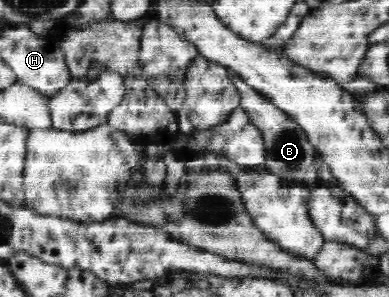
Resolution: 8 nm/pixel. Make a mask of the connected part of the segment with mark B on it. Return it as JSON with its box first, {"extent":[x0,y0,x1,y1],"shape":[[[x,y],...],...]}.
{"extent":[229,72,332,185],"shape":[[[232,72],[229,79],[238,88],[241,97],[240,108],[244,107],[244,111],[252,123],[260,130],[264,137],[264,145],[266,145],[266,167],[284,177],[284,179],[298,179],[310,185],[320,185],[320,181],[328,181],[328,177],[332,177],[328,165],[316,165],[316,155],[318,151],[314,149],[307,138],[307,133],[284,111],[274,104],[259,90],[256,90],[248,84],[238,73]]]}

